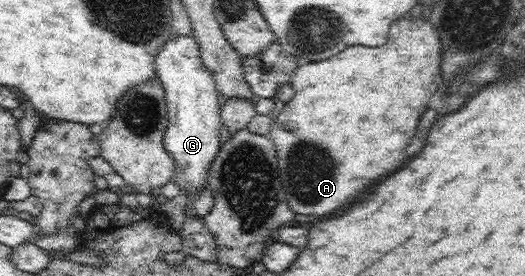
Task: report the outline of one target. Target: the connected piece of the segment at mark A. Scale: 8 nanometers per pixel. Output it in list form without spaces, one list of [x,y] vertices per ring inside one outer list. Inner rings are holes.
[[[400,17],[392,23],[390,27],[390,35],[388,35],[388,43],[382,47],[362,47],[362,45],[353,45],[340,51],[336,55],[316,61],[312,63],[300,62],[295,69],[291,78],[290,85],[295,91],[291,101],[285,103],[283,110],[277,115],[272,122],[271,130],[268,133],[270,139],[275,143],[277,149],[277,158],[279,163],[279,176],[283,188],[285,189],[285,197],[290,209],[294,213],[304,213],[304,215],[332,215],[342,203],[346,203],[350,197],[358,197],[360,193],[364,193],[366,189],[370,189],[374,183],[378,183],[378,177],[386,177],[390,173],[394,173],[398,167],[404,165],[406,161],[406,147],[410,143],[410,139],[416,133],[418,121],[422,117],[422,113],[428,109],[432,95],[438,91],[440,83],[442,83],[442,75],[440,75],[440,61],[442,61],[442,43],[438,31],[432,27],[432,23],[424,17],[418,19],[408,19],[408,17]]]

